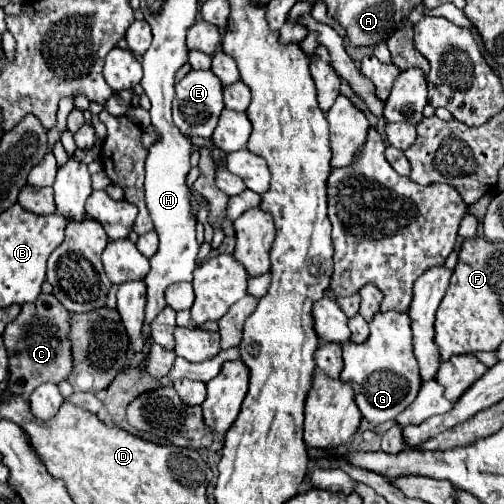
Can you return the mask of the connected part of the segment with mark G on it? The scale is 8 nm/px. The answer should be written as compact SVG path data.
M396 310L378 312L370 322L368 342L366 344L346 342L342 348L344 348L344 370L340 378L354 388L356 406L370 424L382 424L394 420L406 406L410 406L410 402L414 402L422 380L418 374L418 362L414 362L412 328L408 314Z

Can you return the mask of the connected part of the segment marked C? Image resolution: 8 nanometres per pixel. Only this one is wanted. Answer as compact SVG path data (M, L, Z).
M40 294L36 302L22 306L18 318L6 326L2 338L10 360L10 382L8 390L12 394L30 394L36 386L44 382L62 382L70 374L70 312L54 298L54 294Z

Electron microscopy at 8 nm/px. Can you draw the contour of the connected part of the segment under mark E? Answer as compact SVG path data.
M192 70L176 84L172 116L174 116L174 124L178 126L178 130L184 136L212 138L212 132L218 124L218 118L220 118L222 110L224 110L222 82L218 80L218 76L212 74L212 70Z

